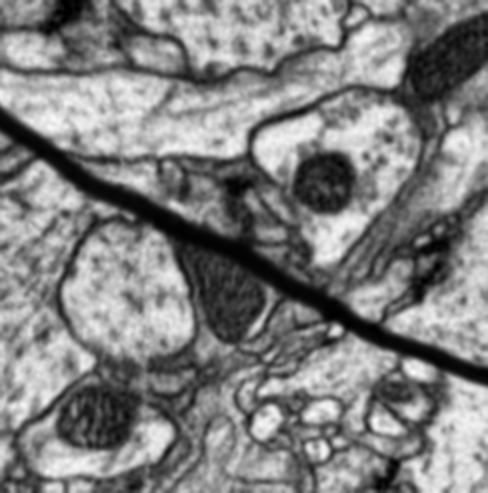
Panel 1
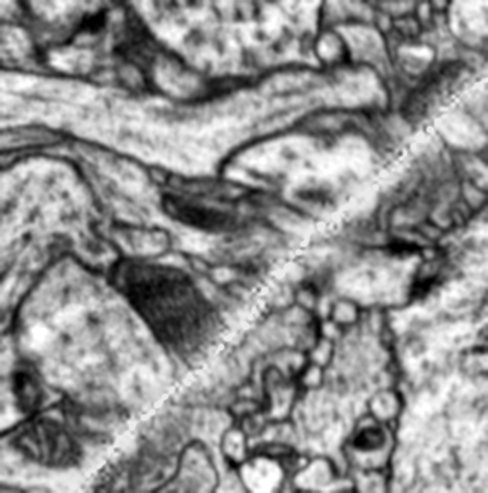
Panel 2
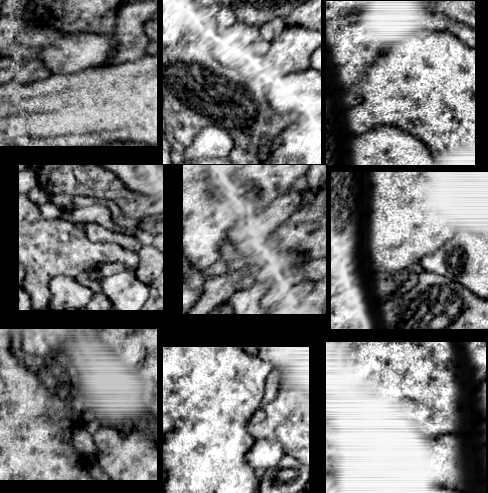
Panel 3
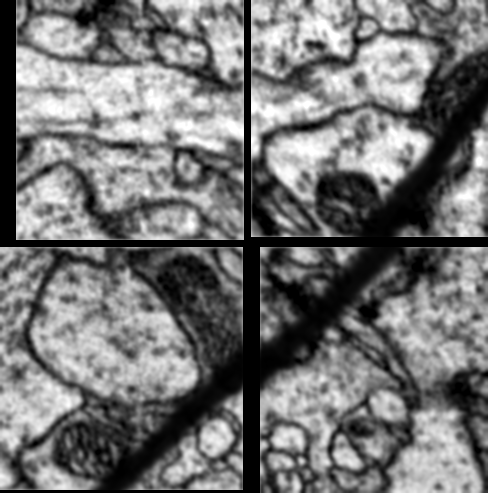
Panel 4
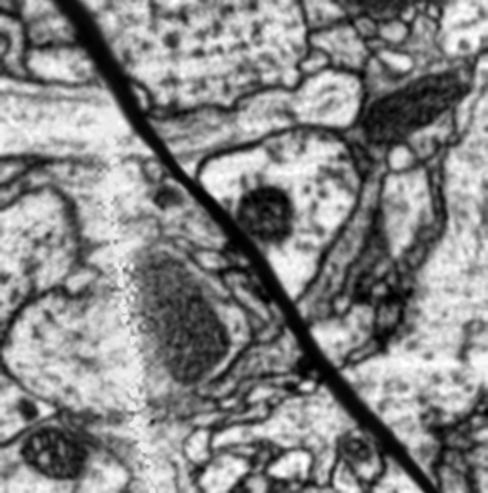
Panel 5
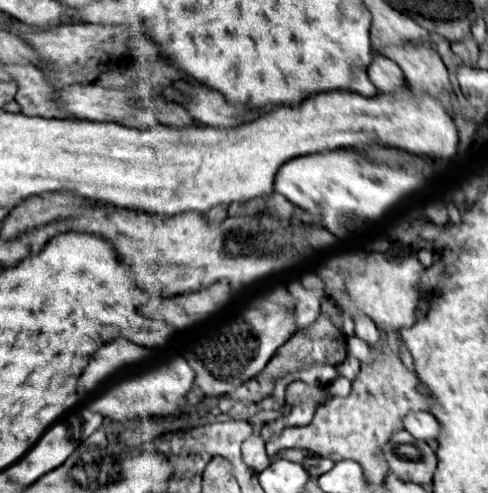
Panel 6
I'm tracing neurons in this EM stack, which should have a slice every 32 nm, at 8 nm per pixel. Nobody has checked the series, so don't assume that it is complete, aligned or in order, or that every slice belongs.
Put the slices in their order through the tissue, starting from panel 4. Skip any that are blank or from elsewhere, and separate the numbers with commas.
4, 1, 5, 3, 6, 2

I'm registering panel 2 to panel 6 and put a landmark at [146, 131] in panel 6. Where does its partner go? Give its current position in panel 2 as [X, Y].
[103, 84]

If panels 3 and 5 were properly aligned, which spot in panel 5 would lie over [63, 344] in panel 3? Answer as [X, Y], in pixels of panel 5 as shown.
[392, 210]

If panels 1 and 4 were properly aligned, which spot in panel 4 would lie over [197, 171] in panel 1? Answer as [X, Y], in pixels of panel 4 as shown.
[215, 166]

